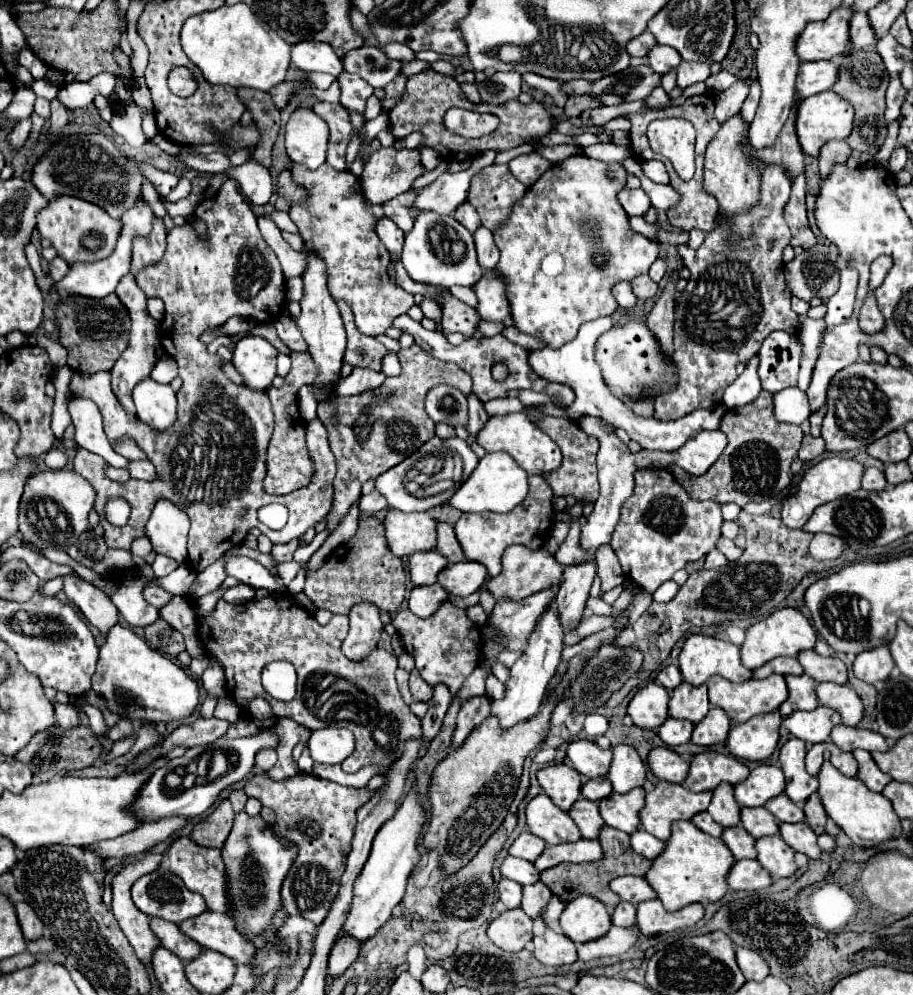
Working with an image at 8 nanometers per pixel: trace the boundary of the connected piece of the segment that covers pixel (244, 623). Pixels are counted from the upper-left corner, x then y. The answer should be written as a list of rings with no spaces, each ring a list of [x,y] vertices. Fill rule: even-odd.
[[[269,594],[247,604],[219,600],[213,614],[197,618],[197,626],[205,652],[225,668],[227,692],[237,706],[245,710],[249,698],[261,696],[271,704],[277,718],[291,718],[307,728],[313,722],[349,728],[357,738],[357,746],[341,764],[345,772],[357,772],[369,764],[391,766],[405,752],[407,740],[421,738],[421,720],[415,718],[397,690],[397,658],[377,648],[363,662],[351,662],[341,652],[339,640],[345,640],[347,634],[345,616],[333,616],[327,626],[319,626],[313,614],[291,594]],[[271,660],[287,660],[299,674],[299,692],[291,702],[271,698],[261,686],[261,668]]]

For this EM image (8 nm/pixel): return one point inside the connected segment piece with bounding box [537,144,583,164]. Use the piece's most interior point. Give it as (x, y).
(555, 154)

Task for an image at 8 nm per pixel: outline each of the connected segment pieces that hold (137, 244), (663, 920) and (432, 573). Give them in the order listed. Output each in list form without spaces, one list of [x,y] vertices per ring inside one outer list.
[[[153,218],[153,228],[149,236],[137,236],[133,240],[133,262],[131,262],[131,272],[137,274],[145,266],[151,266],[159,262],[165,254],[165,236],[167,230],[163,226],[161,218]]]
[[[647,900],[637,904],[637,926],[643,936],[657,936],[663,932],[673,932],[697,924],[703,918],[703,904],[685,906],[685,910],[667,912],[661,900]]]
[[[437,550],[413,554],[409,558],[409,574],[415,586],[431,586],[437,582],[437,574],[447,566],[447,558],[443,558]]]

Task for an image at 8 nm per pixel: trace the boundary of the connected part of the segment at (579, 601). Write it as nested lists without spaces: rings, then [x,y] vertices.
[[[593,562],[581,566],[567,566],[563,570],[563,582],[559,584],[555,596],[555,608],[565,632],[575,630],[577,624],[581,622],[593,578],[595,578]]]

